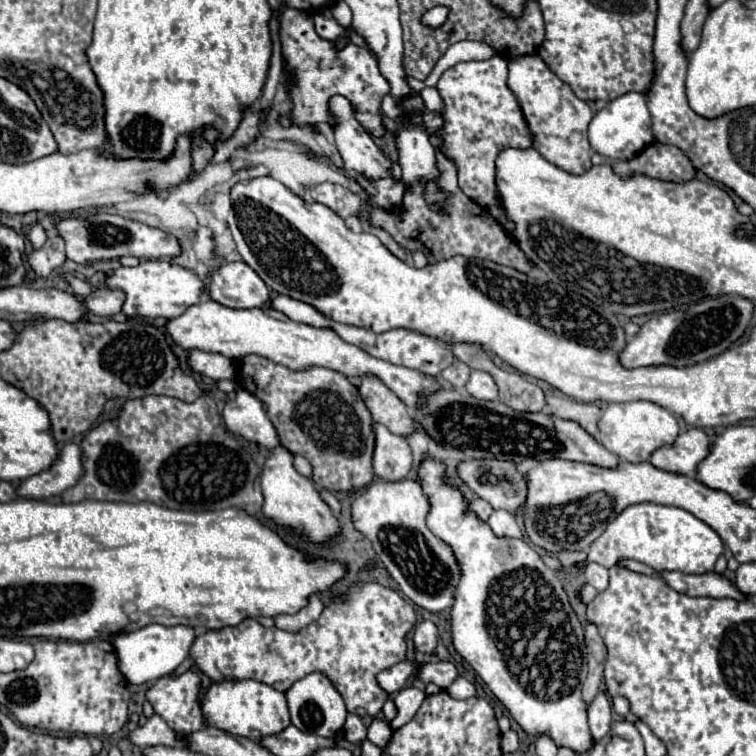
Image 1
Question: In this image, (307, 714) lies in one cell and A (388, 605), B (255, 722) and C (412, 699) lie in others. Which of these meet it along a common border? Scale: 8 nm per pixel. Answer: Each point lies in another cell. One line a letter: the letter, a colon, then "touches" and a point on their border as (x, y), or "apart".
A: touches (329, 682)
B: touches (287, 707)
C: apart

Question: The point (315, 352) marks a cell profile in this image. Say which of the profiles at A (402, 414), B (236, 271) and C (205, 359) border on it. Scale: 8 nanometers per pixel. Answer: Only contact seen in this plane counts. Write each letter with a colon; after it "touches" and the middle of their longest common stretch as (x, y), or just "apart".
A: touches (388, 388)
B: touches (235, 308)
C: touches (214, 352)

